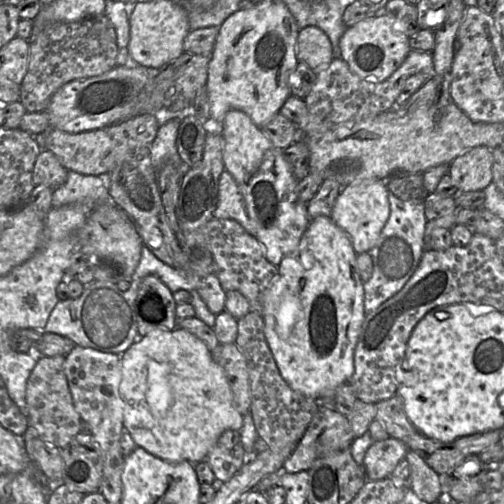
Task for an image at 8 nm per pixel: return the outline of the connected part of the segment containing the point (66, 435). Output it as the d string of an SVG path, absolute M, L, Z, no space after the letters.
M40 356L26 385L26 416L38 437L59 449L64 448L80 432L81 418L74 408L63 369L65 356Z

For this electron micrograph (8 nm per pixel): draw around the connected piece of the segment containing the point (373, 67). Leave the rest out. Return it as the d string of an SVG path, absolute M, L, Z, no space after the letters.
M385 7L380 8L376 16L368 17L347 28L340 39L342 59L361 78L374 82L386 80L411 51L409 36L400 27L403 26L393 13Z

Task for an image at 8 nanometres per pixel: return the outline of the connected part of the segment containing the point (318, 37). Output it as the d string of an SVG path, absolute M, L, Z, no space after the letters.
M312 25L299 30L296 55L298 61L304 62L316 73L326 69L334 59L329 37Z

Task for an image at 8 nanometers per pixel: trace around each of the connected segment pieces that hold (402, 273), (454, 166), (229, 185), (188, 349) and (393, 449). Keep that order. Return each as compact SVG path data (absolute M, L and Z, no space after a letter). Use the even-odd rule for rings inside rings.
M388 191L390 215L375 246L368 252L373 262L370 279L363 283L364 310L366 315L398 293L415 272L425 251L425 230L427 219L424 200L401 200Z
M476 146L457 156L449 165L451 176L459 192L484 190L493 178L492 150Z
M227 170L222 172L219 179L214 218L235 220L252 236L256 235L255 226L247 214L244 197L238 184Z
M175 328L172 331L155 330L137 340L121 356L122 379L119 385L119 395L124 402L123 425L131 435L137 447L145 449L150 454L169 463L189 461L192 464L206 459L210 450L217 444L218 438L225 430L240 431L243 426L243 416L233 405L232 392L225 370L212 357L210 349L198 337L187 330Z
M392 437L373 442L363 461L367 480L378 481L389 477L408 450L402 441Z

